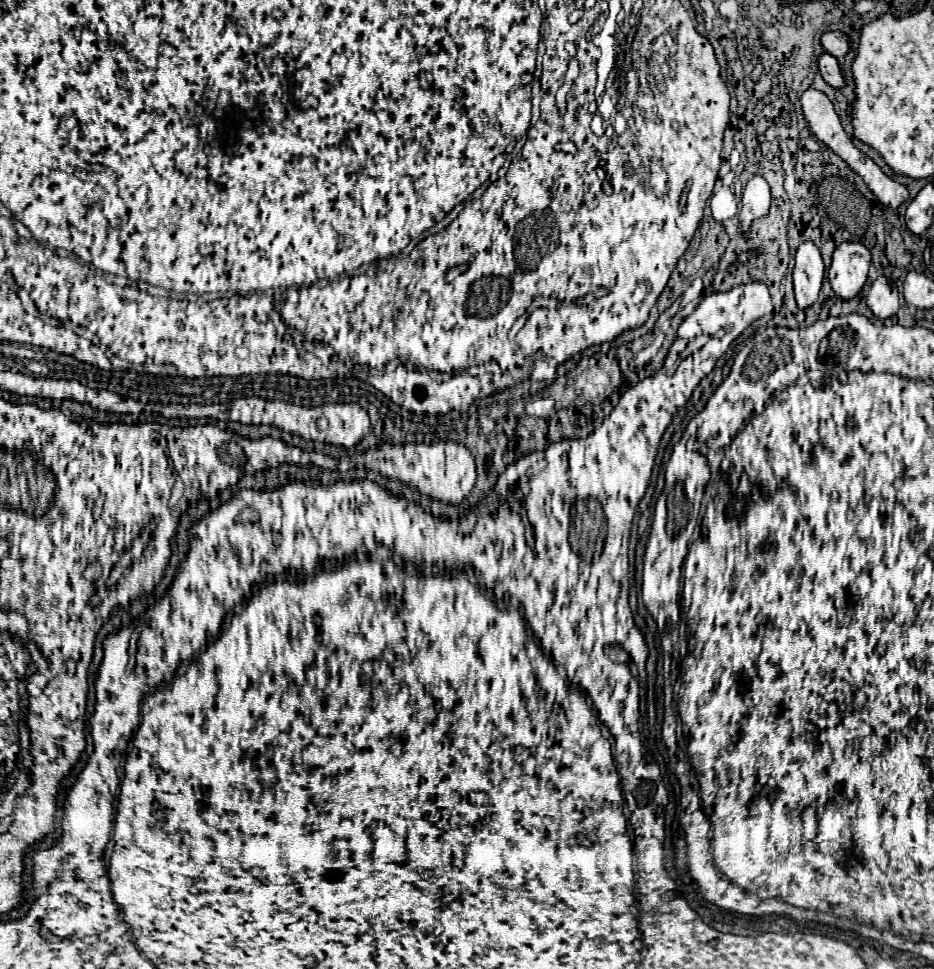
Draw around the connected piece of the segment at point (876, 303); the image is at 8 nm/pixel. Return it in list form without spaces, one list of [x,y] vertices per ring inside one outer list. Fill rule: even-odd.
[[[877,277],[869,291],[867,291],[867,307],[873,311],[873,315],[877,319],[887,319],[891,315],[897,313],[899,309],[899,295],[897,295],[897,289],[891,281],[887,281],[885,277]]]

